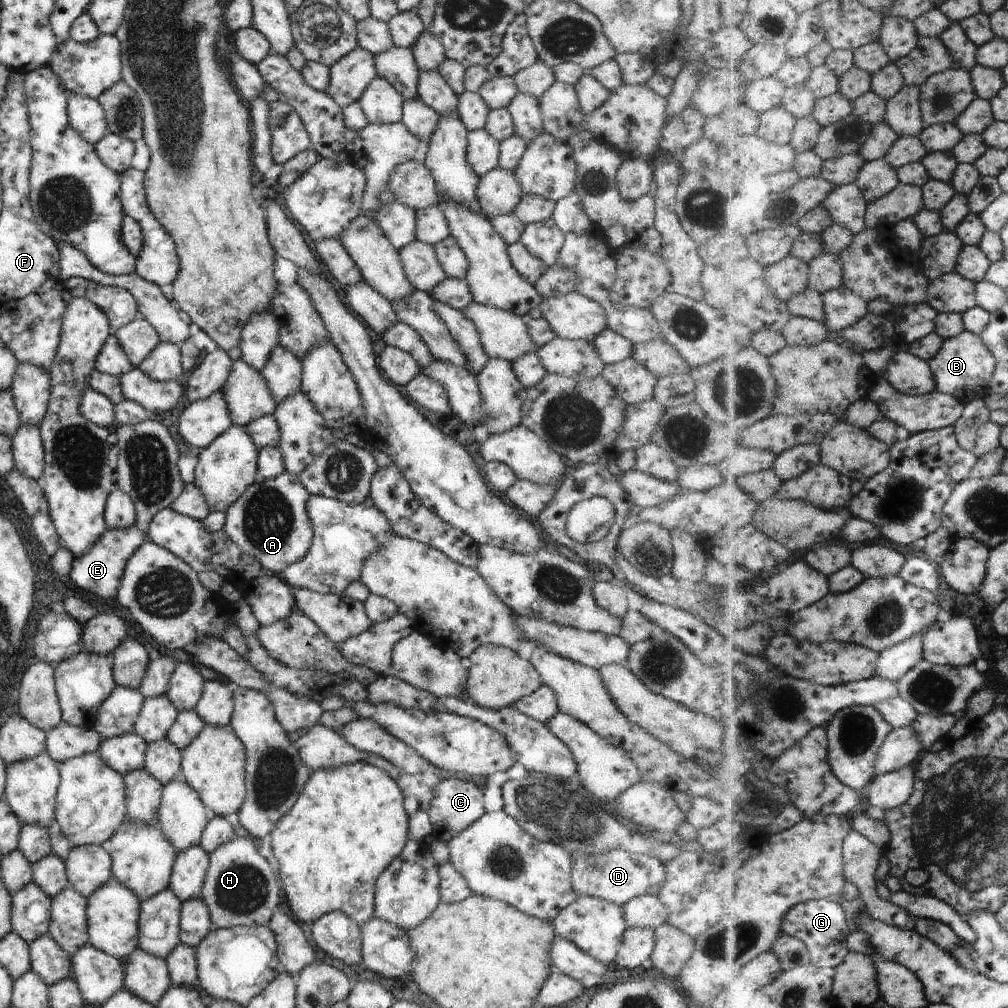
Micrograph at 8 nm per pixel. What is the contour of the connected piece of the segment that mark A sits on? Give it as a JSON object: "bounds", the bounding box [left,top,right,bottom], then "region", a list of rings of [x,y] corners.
{"bounds":[222,471,312,575],"region":[[[283,471],[279,476],[267,480],[258,479],[250,484],[234,504],[224,512],[225,520],[222,531],[244,553],[252,556],[268,574],[279,575],[287,565],[301,560],[307,554],[312,541],[312,528],[307,518],[305,503],[308,492],[299,484],[295,475]]]}

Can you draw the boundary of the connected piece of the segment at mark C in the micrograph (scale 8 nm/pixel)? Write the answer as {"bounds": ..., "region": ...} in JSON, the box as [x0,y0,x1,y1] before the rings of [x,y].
{"bounds":[427,779,484,842],"region":[[[444,779],[432,790],[427,816],[433,836],[443,842],[457,836],[484,812],[483,795],[472,782]]]}

